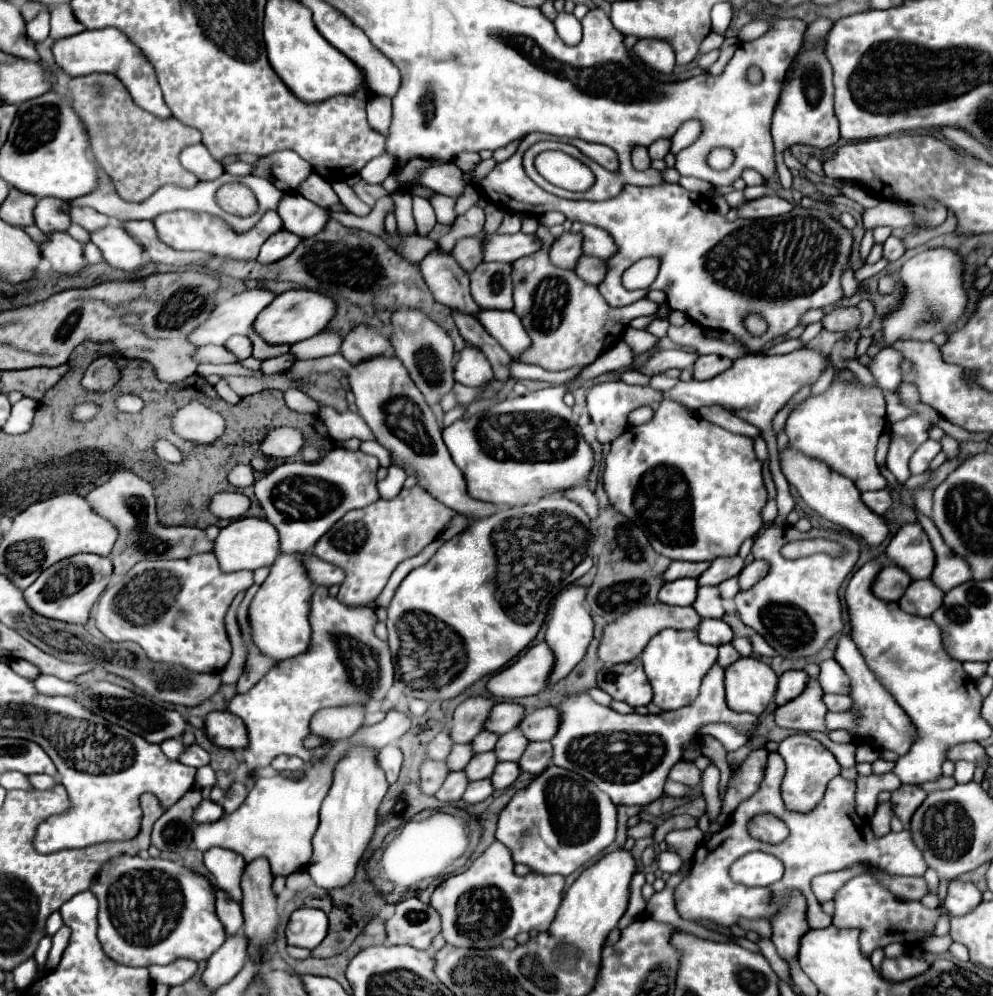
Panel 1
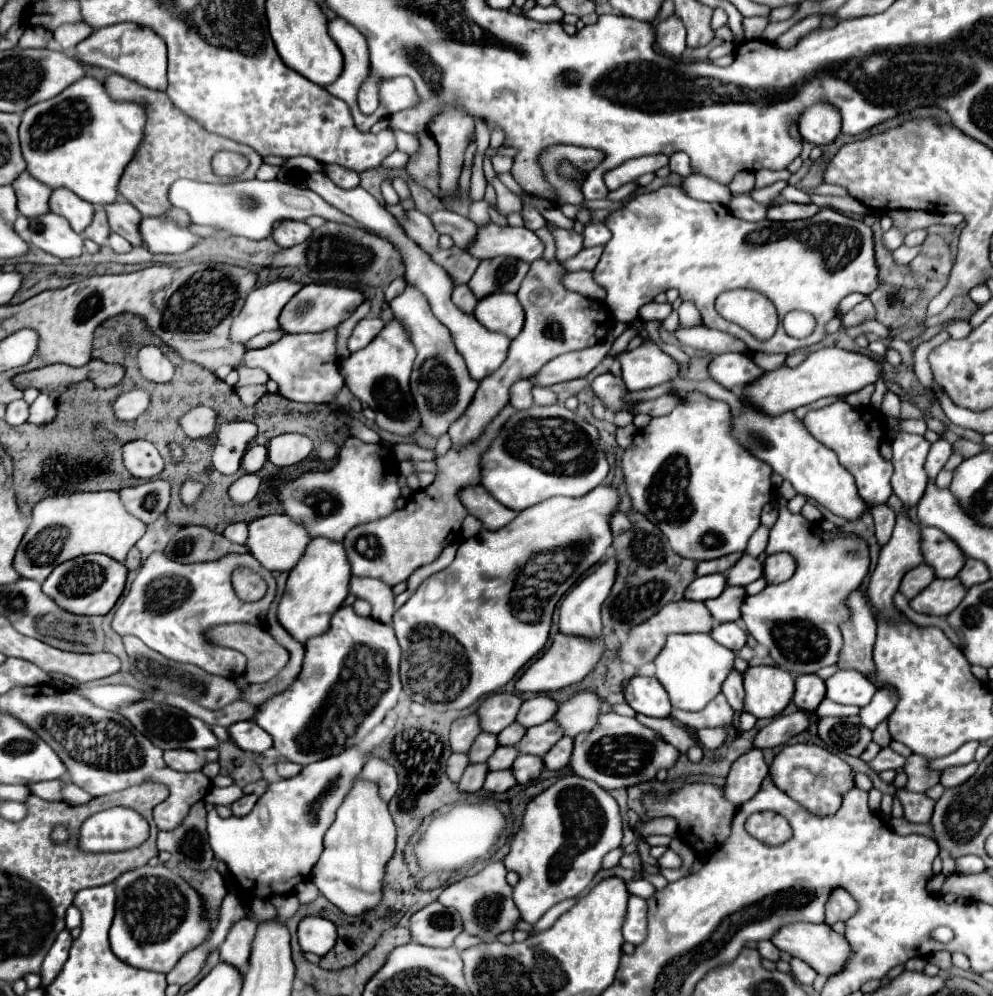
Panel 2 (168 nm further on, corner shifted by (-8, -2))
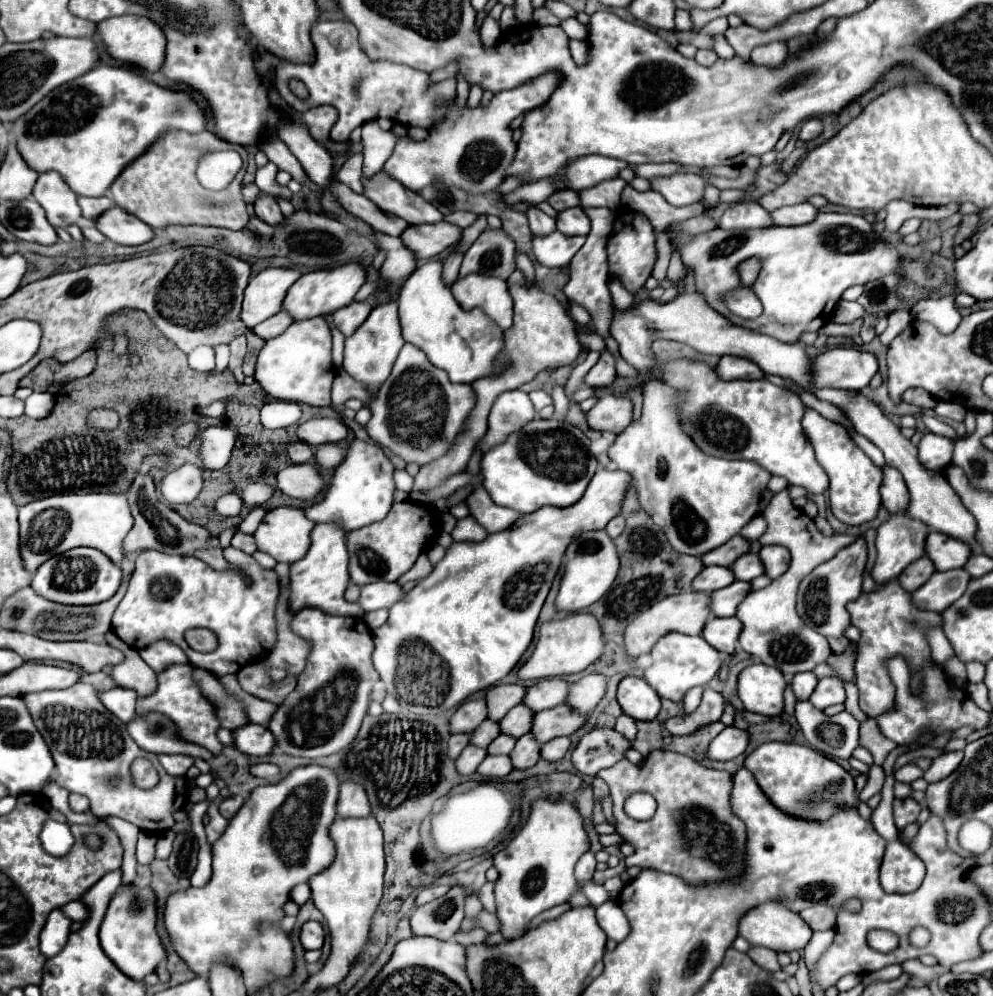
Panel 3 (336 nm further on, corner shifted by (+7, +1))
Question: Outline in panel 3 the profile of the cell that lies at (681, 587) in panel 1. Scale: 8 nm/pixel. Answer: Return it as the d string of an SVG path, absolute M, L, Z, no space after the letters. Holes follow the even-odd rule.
M705 567L701 571L701 575L697 575L697 579L693 579L691 587L695 591L703 591L703 593L713 593L717 589L727 587L729 583L733 583L735 577L727 567Z

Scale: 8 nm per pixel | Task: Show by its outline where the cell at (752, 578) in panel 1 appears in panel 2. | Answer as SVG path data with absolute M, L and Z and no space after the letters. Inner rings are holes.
M778 552L766 558L764 564L764 578L770 584L780 584L786 582L788 578L792 578L792 574L796 572L796 560L792 554L788 552Z

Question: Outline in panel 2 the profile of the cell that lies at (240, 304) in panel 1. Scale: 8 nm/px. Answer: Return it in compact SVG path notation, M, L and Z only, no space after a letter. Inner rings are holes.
M274 280L266 286L254 288L244 304L244 310L234 318L232 340L248 342L260 332L274 330L278 326L278 316L290 298L302 290L304 284L294 280Z

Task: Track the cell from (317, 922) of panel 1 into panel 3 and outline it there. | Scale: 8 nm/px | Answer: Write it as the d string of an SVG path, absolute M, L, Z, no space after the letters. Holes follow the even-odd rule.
M307 921L307 923L301 927L299 941L301 941L303 949L321 949L321 947L323 947L323 939L325 939L325 931L323 931L321 923L317 923L317 921Z

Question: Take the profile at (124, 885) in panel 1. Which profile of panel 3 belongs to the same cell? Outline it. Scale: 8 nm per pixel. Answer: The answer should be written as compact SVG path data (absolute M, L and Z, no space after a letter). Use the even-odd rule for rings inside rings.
M137 883L121 885L113 895L105 919L99 929L99 939L105 955L129 977L143 979L167 961L167 951L157 931L157 897L151 887L139 887Z

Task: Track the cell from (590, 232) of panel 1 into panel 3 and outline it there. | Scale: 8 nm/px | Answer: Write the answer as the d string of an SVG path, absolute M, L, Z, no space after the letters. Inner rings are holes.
M573 207L559 213L557 231L561 231L563 235L589 235L591 223L589 217L581 211L581 207Z

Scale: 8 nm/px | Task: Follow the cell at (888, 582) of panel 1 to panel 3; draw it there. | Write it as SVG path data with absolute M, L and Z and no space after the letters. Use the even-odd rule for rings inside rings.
M921 557L921 559L913 561L913 563L897 577L897 581L899 581L899 585L901 585L907 593L911 593L911 591L919 589L933 573L935 573L935 567L933 567L931 559L929 559L929 557Z

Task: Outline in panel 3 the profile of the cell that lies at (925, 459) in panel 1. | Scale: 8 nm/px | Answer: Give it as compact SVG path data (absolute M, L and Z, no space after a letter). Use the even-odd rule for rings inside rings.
M925 433L919 441L919 461L927 469L945 467L951 461L953 441L935 433Z

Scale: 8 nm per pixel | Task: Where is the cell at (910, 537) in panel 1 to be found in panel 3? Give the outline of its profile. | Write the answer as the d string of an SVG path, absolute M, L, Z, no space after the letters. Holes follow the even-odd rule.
M929 533L925 539L925 555L933 559L933 565L937 571L949 571L959 569L965 565L965 561L971 555L969 545L963 541L951 539L943 533Z

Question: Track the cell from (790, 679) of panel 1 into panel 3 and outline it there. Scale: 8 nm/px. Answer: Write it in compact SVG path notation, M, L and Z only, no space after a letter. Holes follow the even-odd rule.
M797 673L793 677L793 681L791 681L791 689L793 689L795 697L801 699L801 701L809 699L809 695L815 689L815 685L817 685L817 677L813 673Z

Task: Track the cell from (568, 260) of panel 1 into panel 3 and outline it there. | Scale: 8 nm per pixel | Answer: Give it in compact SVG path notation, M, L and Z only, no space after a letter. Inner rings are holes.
M531 207L527 211L527 219L529 219L529 227L531 227L533 235L551 235L553 231L557 231L555 219L551 219L549 215L545 215L537 207Z

